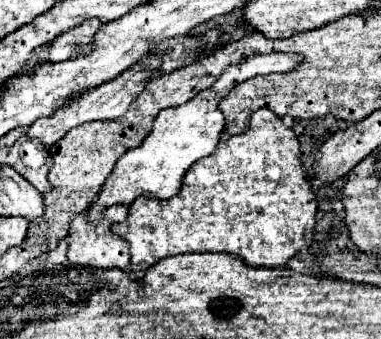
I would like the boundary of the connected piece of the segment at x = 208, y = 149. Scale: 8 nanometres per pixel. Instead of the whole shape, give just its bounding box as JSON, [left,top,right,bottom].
[87,54,303,222]

